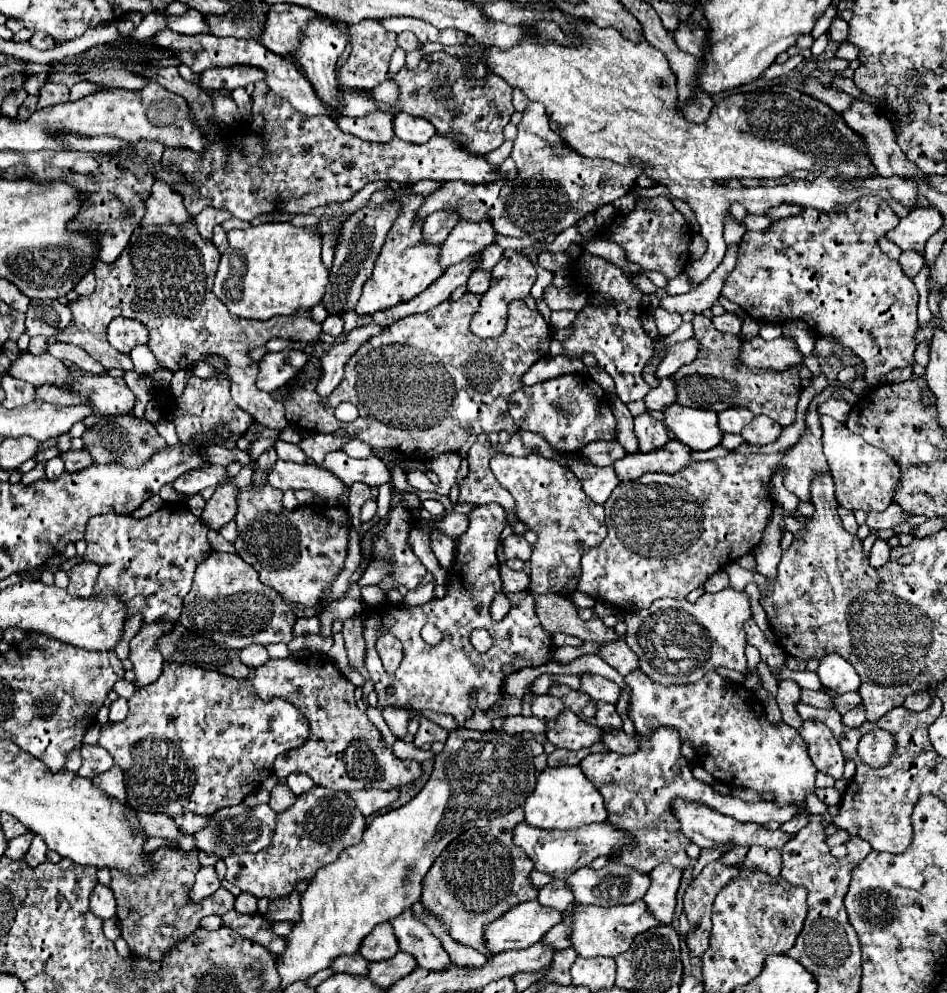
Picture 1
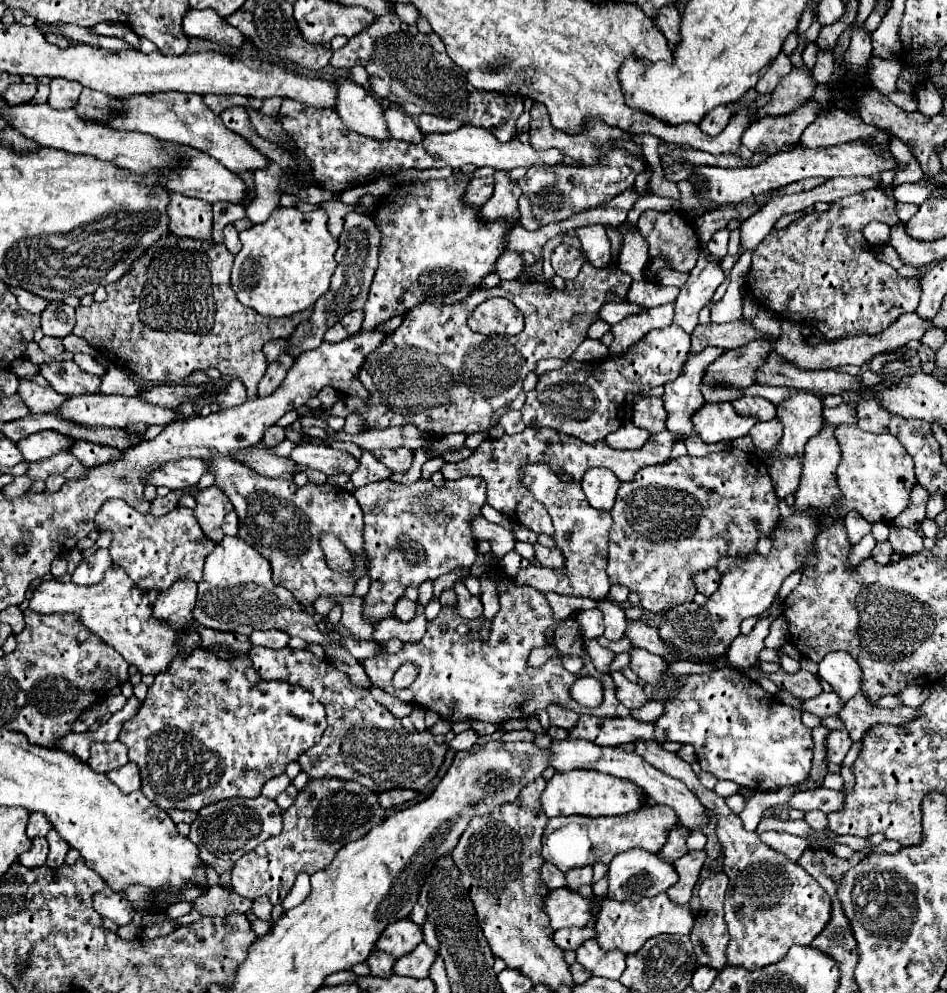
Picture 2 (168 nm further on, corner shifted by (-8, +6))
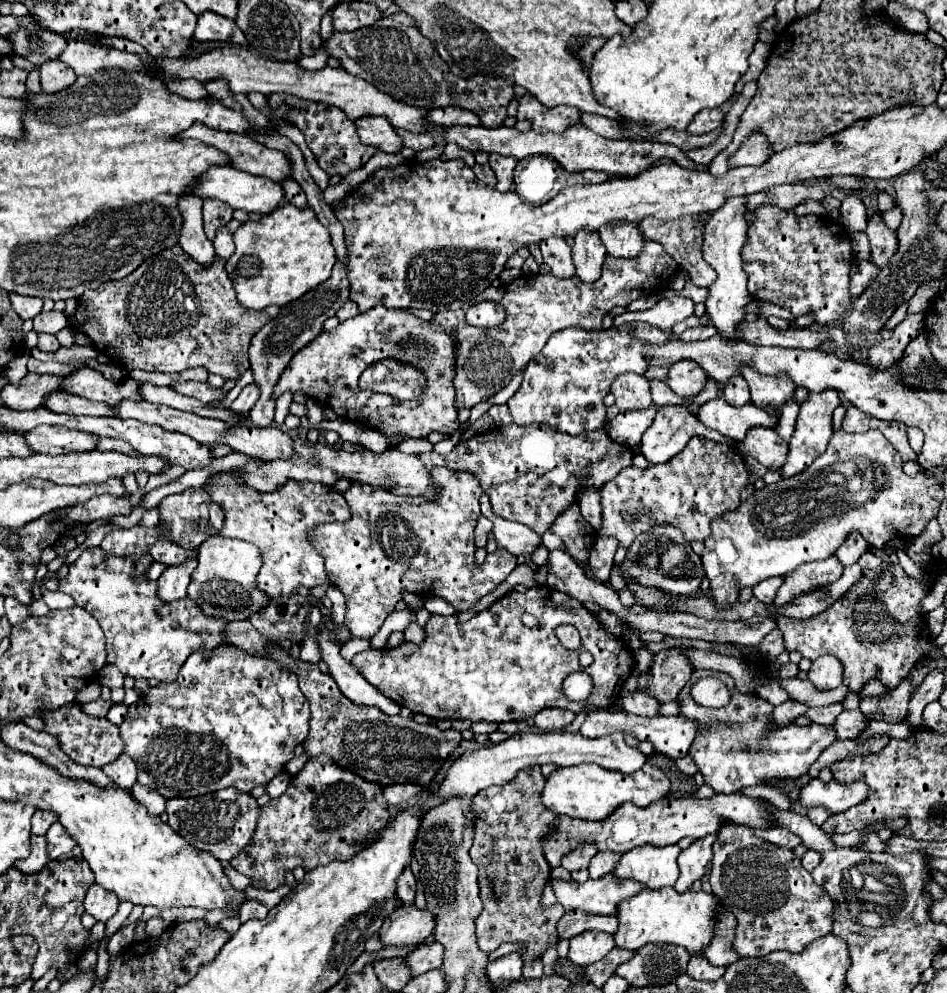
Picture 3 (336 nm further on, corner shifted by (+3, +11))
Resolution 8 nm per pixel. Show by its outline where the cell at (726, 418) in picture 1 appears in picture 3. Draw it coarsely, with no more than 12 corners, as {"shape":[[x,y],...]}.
{"shape":[[733,376],[723,386],[727,404],[743,406],[751,400],[743,376]]}

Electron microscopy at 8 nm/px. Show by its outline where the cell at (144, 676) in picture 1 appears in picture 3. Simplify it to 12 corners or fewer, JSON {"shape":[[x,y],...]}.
{"shape":[[197,558],[167,568],[157,580],[161,600],[187,596]]}

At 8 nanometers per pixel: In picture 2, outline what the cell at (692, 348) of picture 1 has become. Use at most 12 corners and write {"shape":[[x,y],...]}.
{"shape":[[740,321],[698,325],[690,353],[700,349],[736,349],[766,337]]}

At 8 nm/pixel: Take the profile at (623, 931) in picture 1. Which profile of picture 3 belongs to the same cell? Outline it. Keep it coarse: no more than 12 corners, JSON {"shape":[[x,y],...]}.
{"shape":[[647,888],[619,904],[619,948],[695,954],[719,908],[703,890]]}

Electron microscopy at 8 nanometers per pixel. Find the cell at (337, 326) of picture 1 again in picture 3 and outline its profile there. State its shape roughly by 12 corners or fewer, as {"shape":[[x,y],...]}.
{"shape":[[347,300],[339,310],[337,318],[349,320],[359,314],[355,302]]}

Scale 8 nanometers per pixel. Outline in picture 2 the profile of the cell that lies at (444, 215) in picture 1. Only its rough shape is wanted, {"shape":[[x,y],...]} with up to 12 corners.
{"shape":[[494,177],[472,179],[462,201],[480,207],[494,191]]}

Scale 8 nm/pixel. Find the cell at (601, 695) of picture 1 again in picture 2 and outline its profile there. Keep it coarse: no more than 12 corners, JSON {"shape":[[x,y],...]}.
{"shape":[[616,673],[616,697],[628,709],[648,701],[638,683]]}

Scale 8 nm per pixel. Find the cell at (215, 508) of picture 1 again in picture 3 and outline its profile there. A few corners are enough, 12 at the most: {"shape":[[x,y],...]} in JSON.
{"shape":[[189,488],[159,502],[159,524],[181,548],[211,534],[211,498]]}

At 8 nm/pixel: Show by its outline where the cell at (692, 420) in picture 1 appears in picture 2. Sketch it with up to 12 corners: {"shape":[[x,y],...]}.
{"shape":[[704,403],[692,415],[706,443],[744,437],[756,419],[732,403]]}

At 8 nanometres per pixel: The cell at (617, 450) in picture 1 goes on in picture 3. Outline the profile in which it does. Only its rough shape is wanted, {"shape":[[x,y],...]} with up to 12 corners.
{"shape":[[657,408],[619,412],[609,436],[623,446],[639,446]]}

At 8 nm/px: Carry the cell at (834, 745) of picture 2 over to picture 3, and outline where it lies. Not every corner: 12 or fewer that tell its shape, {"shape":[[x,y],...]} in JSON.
{"shape":[[859,708],[845,710],[835,722],[839,740],[857,738],[871,718]]}

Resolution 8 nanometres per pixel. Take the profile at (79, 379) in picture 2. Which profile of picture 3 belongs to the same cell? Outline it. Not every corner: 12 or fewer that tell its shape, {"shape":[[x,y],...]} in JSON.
{"shape":[[93,368],[65,376],[71,394],[113,406],[143,400],[141,382],[107,380]]}

